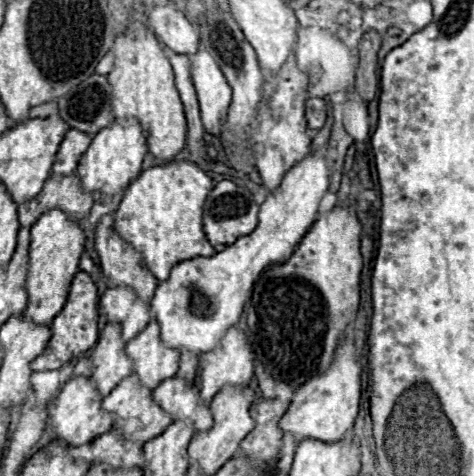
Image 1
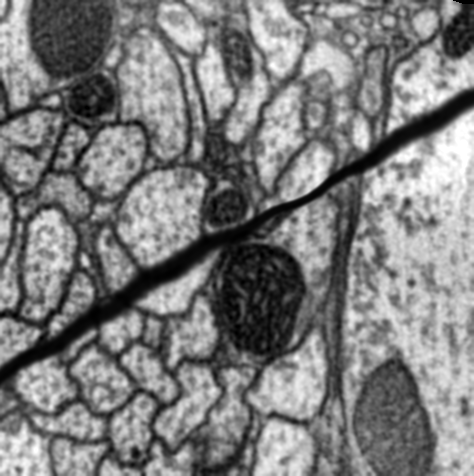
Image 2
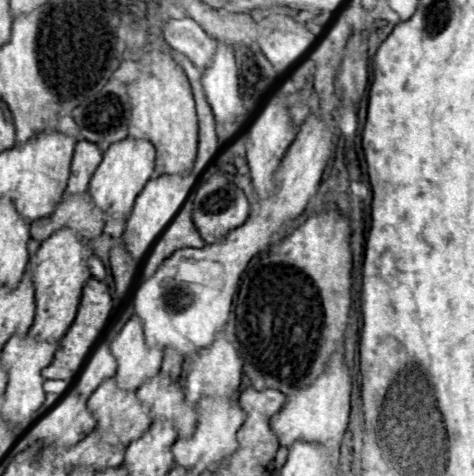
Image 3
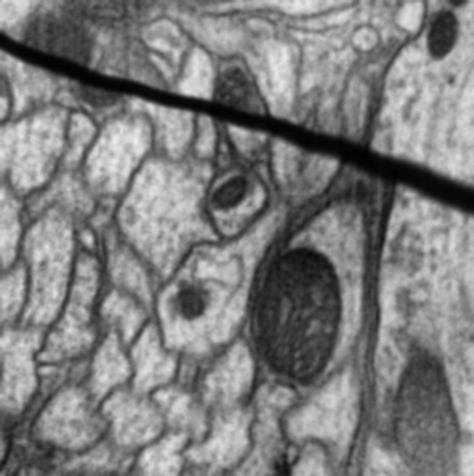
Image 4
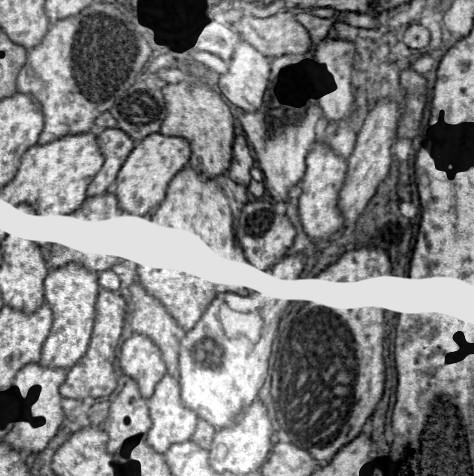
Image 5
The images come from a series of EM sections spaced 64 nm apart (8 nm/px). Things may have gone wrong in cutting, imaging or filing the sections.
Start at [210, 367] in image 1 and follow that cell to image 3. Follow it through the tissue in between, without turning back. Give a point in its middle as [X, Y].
[216, 371]

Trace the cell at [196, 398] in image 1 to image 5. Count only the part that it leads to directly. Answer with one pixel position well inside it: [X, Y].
[191, 465]

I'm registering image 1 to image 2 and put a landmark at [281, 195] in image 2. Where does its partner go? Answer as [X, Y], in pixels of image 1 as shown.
[286, 197]

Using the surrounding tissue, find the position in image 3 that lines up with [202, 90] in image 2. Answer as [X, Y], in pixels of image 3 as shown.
[212, 101]

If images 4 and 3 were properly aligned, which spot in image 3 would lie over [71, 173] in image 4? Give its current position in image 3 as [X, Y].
[77, 203]

